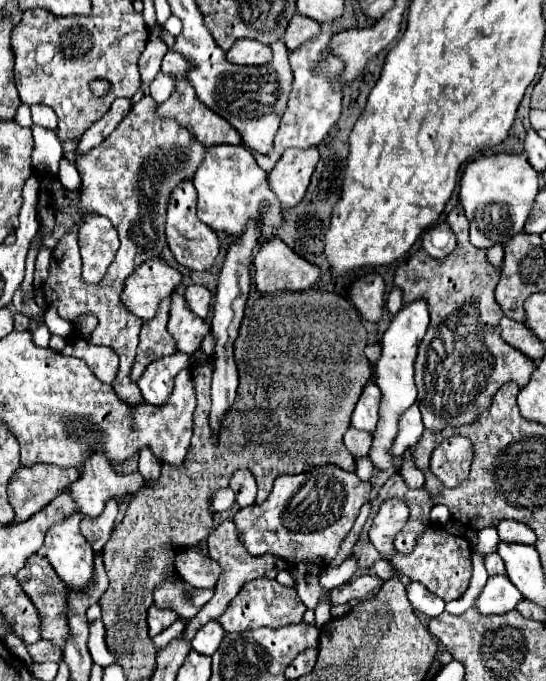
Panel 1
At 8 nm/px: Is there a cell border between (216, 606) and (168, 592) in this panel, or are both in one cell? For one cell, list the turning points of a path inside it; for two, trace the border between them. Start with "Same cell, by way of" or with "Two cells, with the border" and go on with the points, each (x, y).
Two cells, with the border (190, 619), (196, 616), (196, 614), (198, 614), (198, 612), (200, 612), (200, 610), (202, 610), (202, 608), (214, 597), (215, 590), (213, 589)

